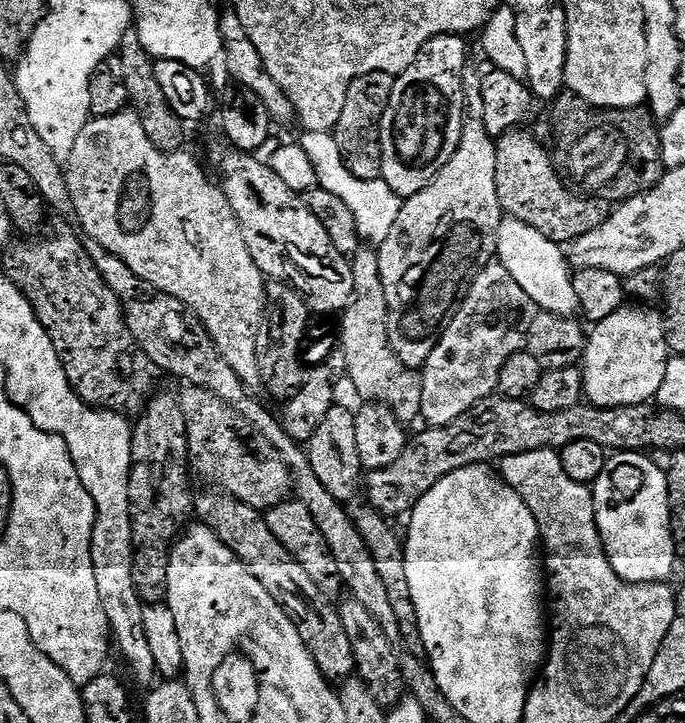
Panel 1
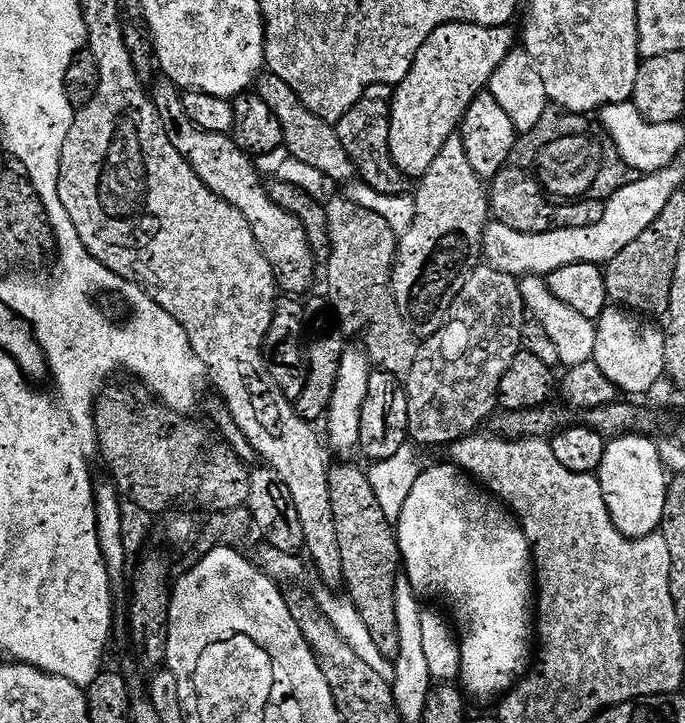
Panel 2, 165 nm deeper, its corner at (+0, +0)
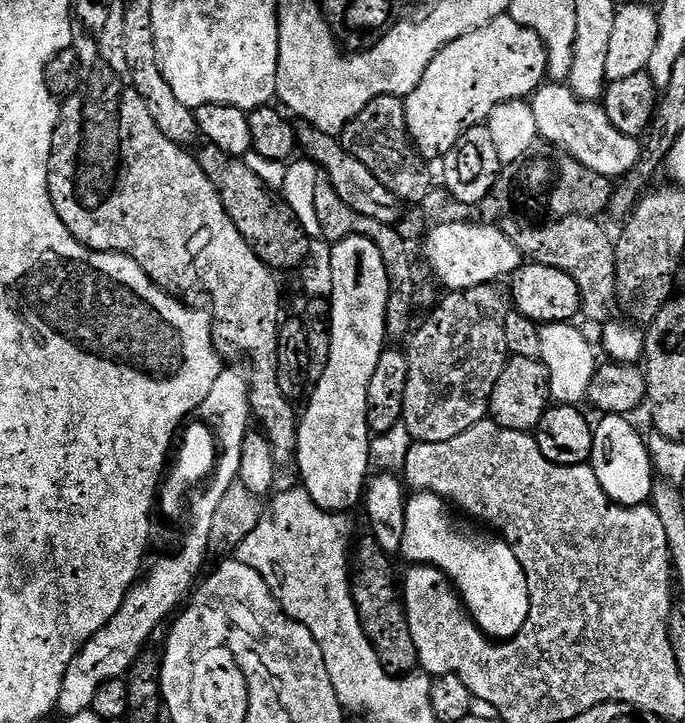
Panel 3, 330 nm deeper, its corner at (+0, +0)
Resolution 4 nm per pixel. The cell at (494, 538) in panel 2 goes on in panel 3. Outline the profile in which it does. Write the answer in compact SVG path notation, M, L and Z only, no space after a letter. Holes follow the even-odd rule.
M416 492L413 497L406 506L406 534L399 555L405 556L409 565L428 564L431 568L441 568L460 593L463 607L470 616L472 611L471 619L477 629L497 642L511 640L522 630L532 609L528 579L514 550L499 535L475 532L467 519L452 516L453 509L448 501L438 494Z

